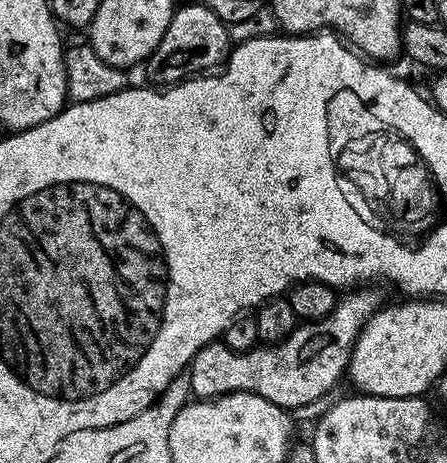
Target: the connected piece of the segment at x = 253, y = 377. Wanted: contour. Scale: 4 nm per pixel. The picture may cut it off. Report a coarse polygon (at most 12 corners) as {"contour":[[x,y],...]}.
{"contour":[[351,290],[279,344],[221,342],[189,365],[192,397],[252,392],[285,410],[326,397],[373,311]]}

